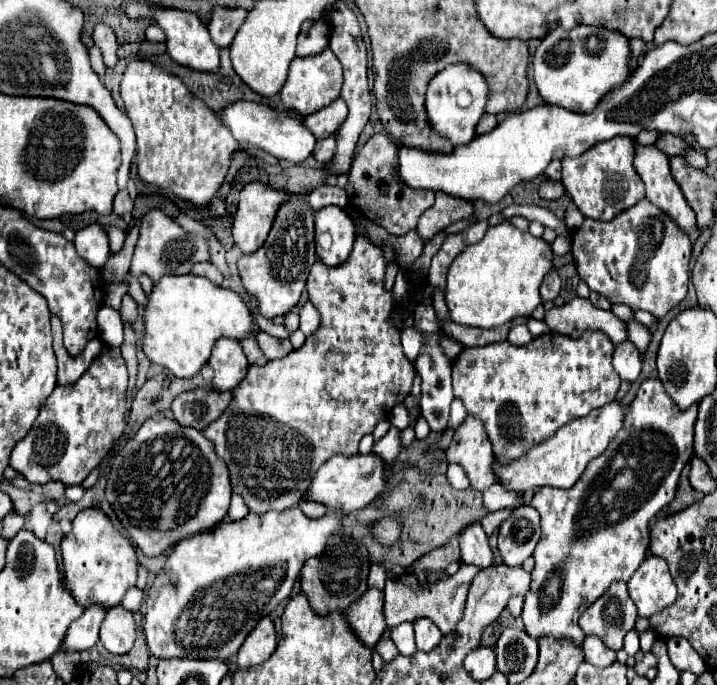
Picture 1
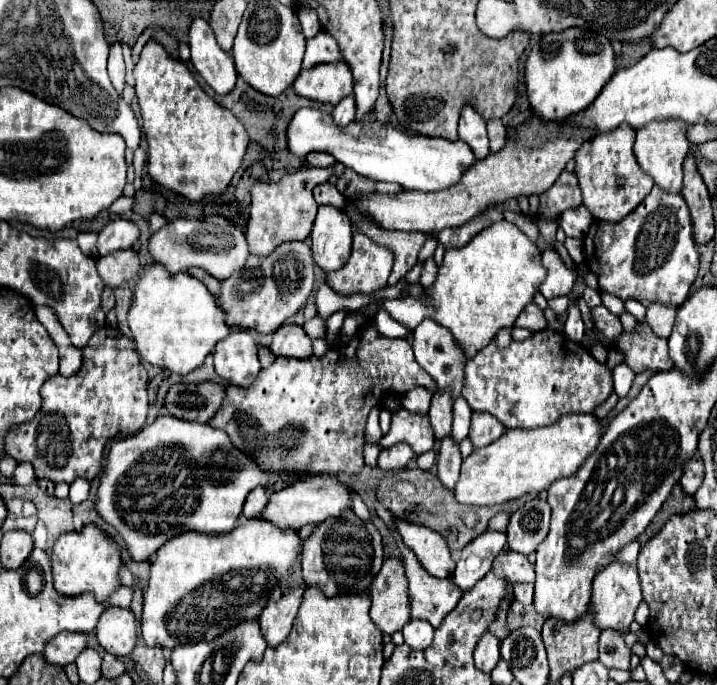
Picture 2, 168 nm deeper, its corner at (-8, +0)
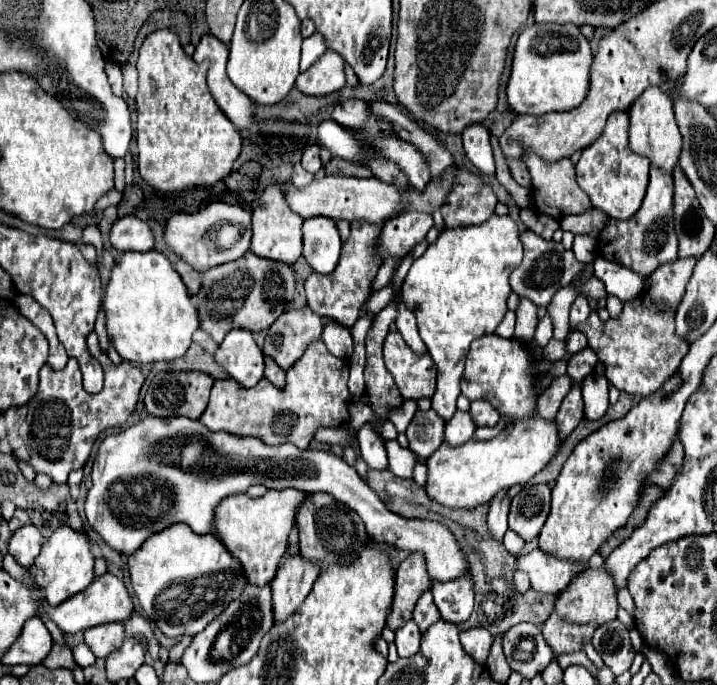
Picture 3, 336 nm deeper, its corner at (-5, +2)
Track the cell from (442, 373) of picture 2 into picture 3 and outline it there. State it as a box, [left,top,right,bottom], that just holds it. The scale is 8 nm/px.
[396,303,426,353]

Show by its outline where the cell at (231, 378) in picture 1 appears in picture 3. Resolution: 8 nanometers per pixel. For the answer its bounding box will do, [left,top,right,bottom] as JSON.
[214,329,264,387]

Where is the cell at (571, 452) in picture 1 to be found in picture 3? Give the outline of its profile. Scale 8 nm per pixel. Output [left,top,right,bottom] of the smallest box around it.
[424,417,562,509]

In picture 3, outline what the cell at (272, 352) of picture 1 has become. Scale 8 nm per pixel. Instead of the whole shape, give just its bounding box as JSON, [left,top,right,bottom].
[264,307,322,371]

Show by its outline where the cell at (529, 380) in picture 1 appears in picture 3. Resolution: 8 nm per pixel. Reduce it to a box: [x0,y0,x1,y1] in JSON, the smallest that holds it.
[462,335,536,419]

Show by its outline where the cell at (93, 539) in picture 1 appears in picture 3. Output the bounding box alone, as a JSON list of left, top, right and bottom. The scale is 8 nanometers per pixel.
[34,525,94,607]

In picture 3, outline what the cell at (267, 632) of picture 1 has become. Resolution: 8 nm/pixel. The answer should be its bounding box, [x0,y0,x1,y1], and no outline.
[272,553,320,621]

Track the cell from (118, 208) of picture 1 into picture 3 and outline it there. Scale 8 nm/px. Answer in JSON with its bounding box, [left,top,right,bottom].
[114,159,124,191]

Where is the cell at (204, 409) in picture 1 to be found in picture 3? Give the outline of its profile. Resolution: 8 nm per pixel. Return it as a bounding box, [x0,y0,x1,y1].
[144,371,214,419]

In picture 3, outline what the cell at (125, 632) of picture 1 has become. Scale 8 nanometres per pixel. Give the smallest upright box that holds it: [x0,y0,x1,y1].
[84,623,124,659]

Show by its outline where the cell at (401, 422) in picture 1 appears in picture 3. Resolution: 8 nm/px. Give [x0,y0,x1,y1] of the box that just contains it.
[402,215,522,421]

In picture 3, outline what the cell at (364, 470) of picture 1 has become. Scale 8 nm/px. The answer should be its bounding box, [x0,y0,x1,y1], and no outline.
[214,489,304,585]

